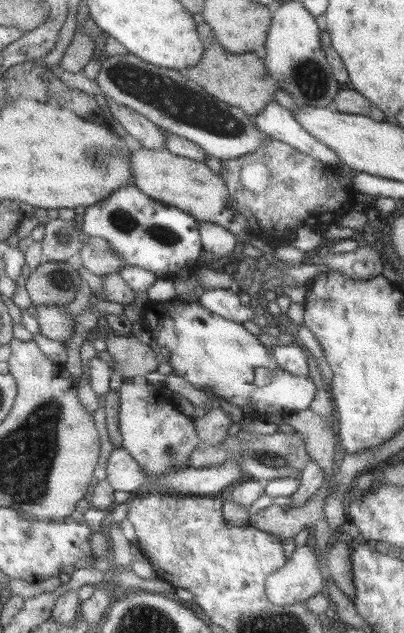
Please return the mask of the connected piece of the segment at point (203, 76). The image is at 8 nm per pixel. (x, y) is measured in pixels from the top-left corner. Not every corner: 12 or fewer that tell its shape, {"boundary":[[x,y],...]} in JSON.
{"boundary":[[209,24],[180,73],[250,117],[279,90],[253,51],[223,50]]}

